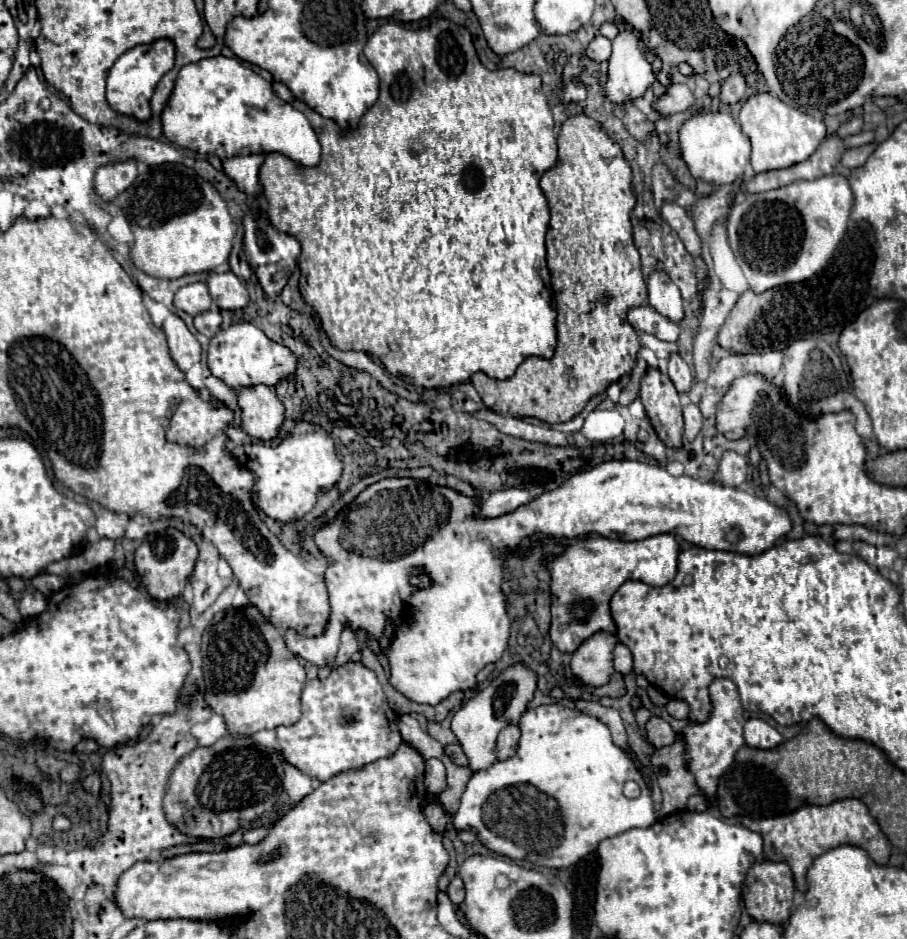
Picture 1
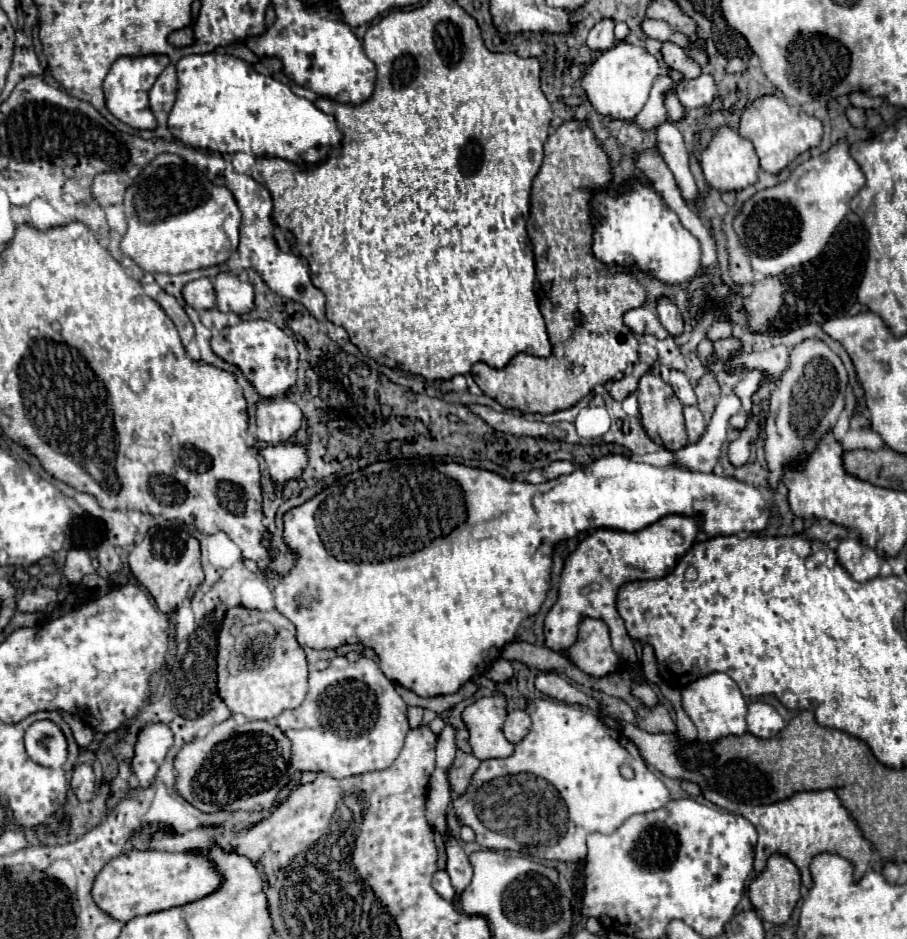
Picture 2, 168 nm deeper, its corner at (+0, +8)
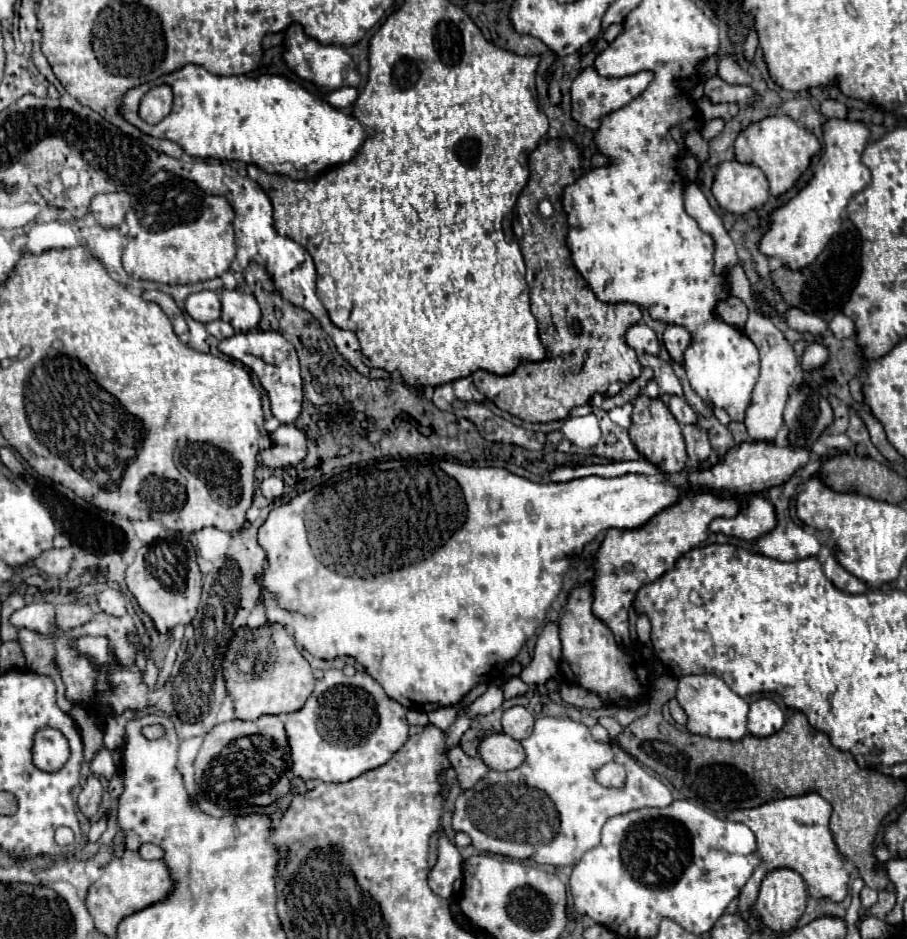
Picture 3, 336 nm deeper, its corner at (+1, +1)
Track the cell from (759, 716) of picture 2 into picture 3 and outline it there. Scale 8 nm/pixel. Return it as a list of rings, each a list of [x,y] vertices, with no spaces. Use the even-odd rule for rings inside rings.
[[[757,699],[749,711],[749,733],[755,737],[769,737],[785,723],[785,715],[773,699]]]

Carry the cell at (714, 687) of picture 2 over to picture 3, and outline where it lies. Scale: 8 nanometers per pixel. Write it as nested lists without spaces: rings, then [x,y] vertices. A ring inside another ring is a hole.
[[[687,675],[679,679],[677,701],[685,709],[689,721],[687,729],[695,735],[707,735],[711,739],[737,741],[747,733],[747,713],[749,705],[737,693],[733,693],[727,683],[715,675]]]

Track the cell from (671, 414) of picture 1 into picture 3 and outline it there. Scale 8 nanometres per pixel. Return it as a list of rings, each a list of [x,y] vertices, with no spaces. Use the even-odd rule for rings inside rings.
[[[639,395],[633,401],[633,417],[631,417],[631,427],[629,427],[629,437],[635,449],[651,461],[663,475],[667,473],[679,473],[687,467],[687,451],[685,451],[685,441],[681,435],[681,425],[677,419],[671,415],[667,405],[661,399],[651,399],[647,395]]]

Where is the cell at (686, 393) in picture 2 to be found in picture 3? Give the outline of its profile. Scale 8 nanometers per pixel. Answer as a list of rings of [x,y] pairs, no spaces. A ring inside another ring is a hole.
[[[671,397],[669,401],[669,411],[671,415],[681,423],[681,425],[687,425],[687,423],[697,423],[697,413],[687,405],[687,401],[683,397]]]

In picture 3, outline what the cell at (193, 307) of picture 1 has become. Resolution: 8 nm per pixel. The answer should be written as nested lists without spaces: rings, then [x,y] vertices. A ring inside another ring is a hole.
[[[199,291],[187,297],[185,311],[199,323],[211,323],[221,317],[221,303],[215,291]]]

